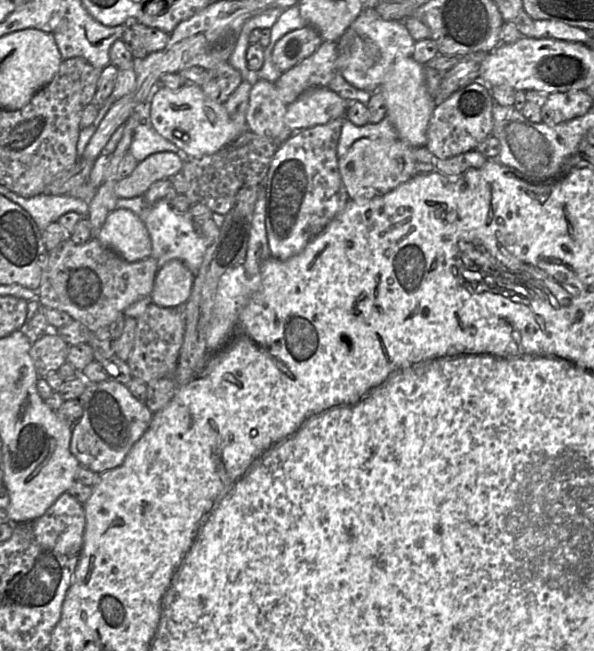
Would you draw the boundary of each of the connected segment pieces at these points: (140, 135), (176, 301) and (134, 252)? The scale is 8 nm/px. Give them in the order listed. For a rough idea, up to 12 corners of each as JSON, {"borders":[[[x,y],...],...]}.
{"borders":[[[149,98],[134,109],[130,153],[138,162],[156,152],[189,159],[155,130]],[[180,260],[156,274],[153,304],[184,306],[195,275]],[[112,211],[97,239],[128,262],[151,257],[142,220]]]}

